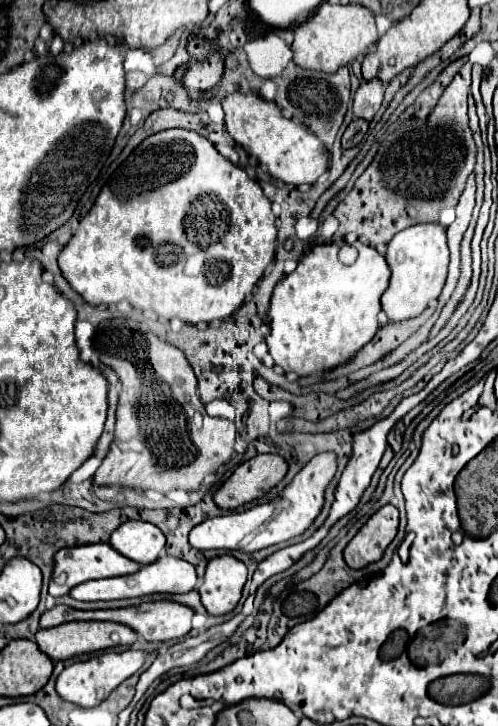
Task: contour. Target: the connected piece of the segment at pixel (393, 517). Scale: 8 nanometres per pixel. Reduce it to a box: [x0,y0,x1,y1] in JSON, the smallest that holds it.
[344,504,398,568]

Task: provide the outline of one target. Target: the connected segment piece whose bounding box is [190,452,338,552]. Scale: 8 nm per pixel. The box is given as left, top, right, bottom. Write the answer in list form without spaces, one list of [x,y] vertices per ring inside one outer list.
[[[322,452],[316,454],[308,466],[304,466],[290,486],[282,492],[280,498],[254,506],[246,512],[234,512],[218,518],[204,520],[202,524],[194,526],[190,530],[190,546],[196,550],[240,550],[240,552],[256,552],[262,548],[268,548],[272,544],[280,544],[292,538],[298,538],[304,534],[304,530],[310,528],[310,524],[316,520],[324,506],[324,492],[328,484],[332,482],[336,474],[338,462],[334,452]]]

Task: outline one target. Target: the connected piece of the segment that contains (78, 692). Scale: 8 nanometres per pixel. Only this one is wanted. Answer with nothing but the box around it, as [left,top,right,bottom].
[56,650,144,708]

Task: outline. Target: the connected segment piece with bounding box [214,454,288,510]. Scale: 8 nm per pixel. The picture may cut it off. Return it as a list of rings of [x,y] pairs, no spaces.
[[[258,454],[232,472],[232,476],[214,494],[214,502],[224,510],[234,510],[258,500],[270,492],[286,472],[288,464],[278,454]]]

